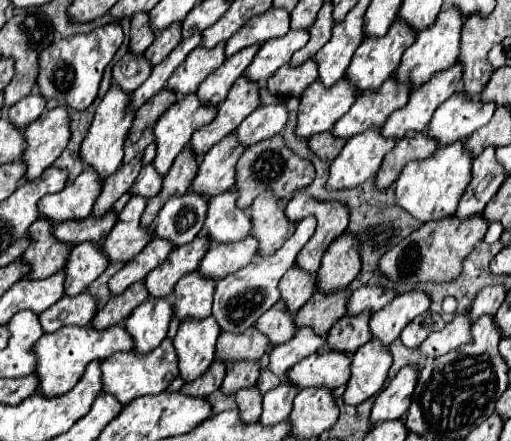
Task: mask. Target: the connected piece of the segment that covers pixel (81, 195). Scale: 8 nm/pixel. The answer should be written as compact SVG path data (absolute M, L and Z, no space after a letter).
M86 168L74 184L68 184L56 194L48 194L40 200L40 216L50 218L54 224L72 218L86 218L92 214L92 206L100 196L102 180L94 168Z

